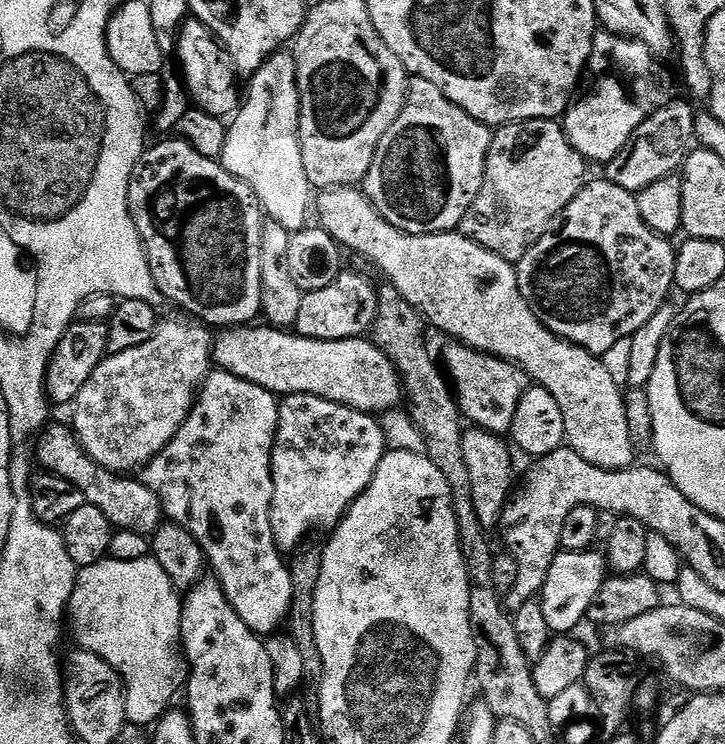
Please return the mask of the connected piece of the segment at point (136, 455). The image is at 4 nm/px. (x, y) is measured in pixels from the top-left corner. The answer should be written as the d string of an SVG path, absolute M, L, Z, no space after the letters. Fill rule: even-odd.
M184 320L157 323L156 332L149 340L142 342L142 346L105 356L98 370L90 374L90 382L82 386L82 394L78 394L75 404L70 408L70 427L80 439L84 453L94 462L98 462L98 466L117 474L132 474L135 473L135 468L136 471L143 469L144 465L167 446L174 434L178 434L178 430L192 412L200 387L204 385L204 379L214 364L214 336L205 325Z

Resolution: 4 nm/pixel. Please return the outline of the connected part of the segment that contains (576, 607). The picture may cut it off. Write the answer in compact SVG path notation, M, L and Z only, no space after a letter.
M596 550L585 552L561 551L550 562L550 570L546 574L546 582L539 594L542 614L546 614L546 626L554 634L572 634L580 623L584 624L590 604L601 590L606 579L606 560Z

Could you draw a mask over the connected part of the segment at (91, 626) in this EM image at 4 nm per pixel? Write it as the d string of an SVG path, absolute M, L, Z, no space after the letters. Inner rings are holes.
M151 555L138 562L105 558L95 568L79 569L72 596L68 599L72 632L81 649L98 654L124 681L127 723L155 725L173 707L176 691L186 684L186 660L180 643L181 593L170 582L166 570Z

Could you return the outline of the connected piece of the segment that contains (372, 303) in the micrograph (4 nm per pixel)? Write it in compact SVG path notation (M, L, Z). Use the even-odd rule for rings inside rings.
M341 270L328 286L304 293L294 331L297 336L315 340L345 340L364 336L376 321L379 300L377 285L372 285L362 273Z

